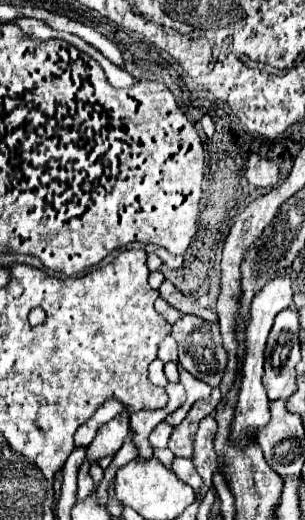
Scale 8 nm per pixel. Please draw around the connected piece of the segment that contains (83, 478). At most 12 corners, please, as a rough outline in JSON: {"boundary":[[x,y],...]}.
{"boundary":[[84,460],[78,470],[78,502],[92,492],[88,474],[90,462]]}

